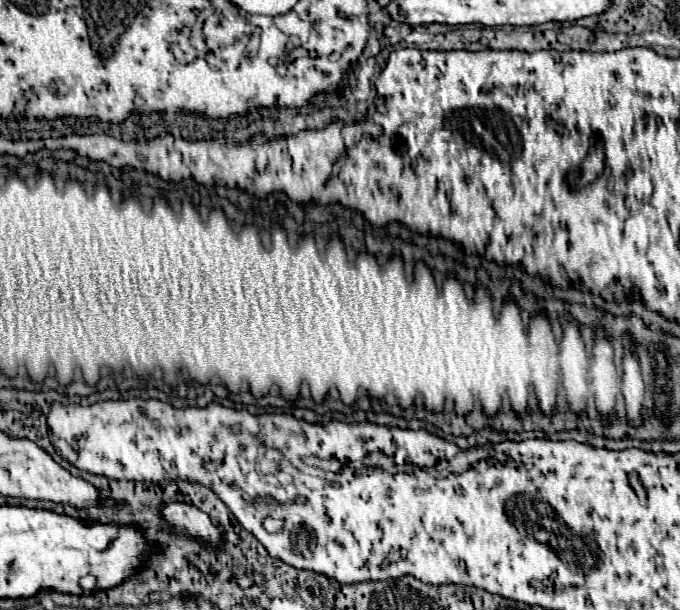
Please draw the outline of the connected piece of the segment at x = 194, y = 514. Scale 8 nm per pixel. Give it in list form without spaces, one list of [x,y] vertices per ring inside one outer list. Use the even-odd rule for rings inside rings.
[[[165,504],[163,506],[163,516],[167,522],[171,522],[179,532],[201,538],[205,544],[221,544],[219,528],[213,526],[211,518],[203,512],[199,512],[195,506],[189,504]]]

